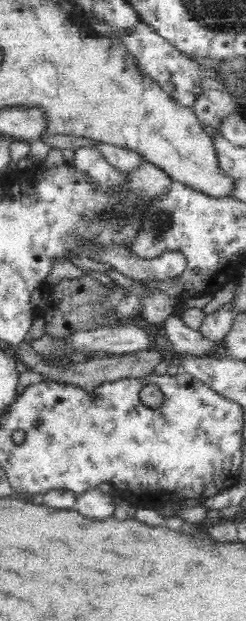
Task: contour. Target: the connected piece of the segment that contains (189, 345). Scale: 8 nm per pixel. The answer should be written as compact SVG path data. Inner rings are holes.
M173 316L163 323L163 333L160 337L172 343L178 353L192 353L193 355L209 355L218 353L224 347L224 340L212 340L202 334L200 329L191 329Z

